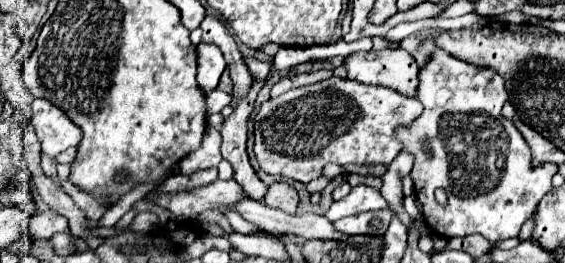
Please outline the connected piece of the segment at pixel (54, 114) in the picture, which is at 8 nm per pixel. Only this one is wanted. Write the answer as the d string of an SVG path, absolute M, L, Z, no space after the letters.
M33 100L33 126L41 140L41 152L53 158L81 140L81 130L47 100Z

